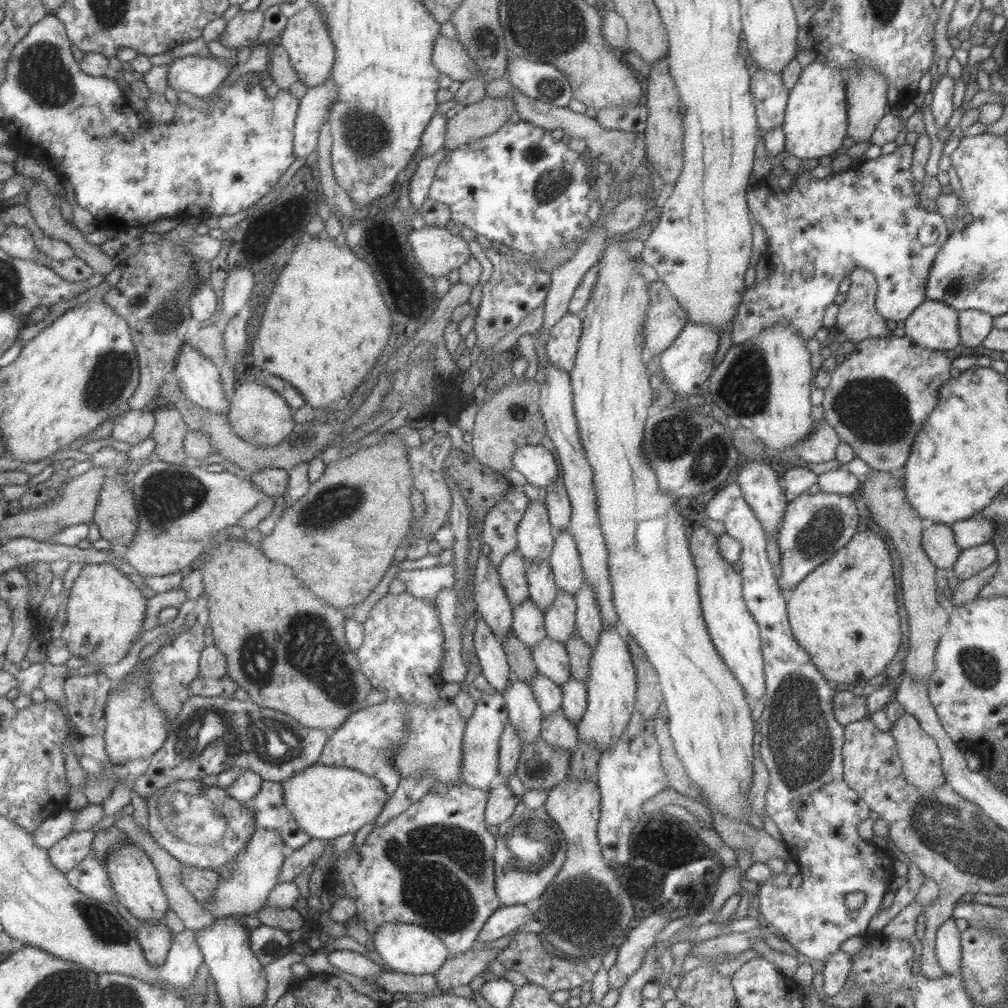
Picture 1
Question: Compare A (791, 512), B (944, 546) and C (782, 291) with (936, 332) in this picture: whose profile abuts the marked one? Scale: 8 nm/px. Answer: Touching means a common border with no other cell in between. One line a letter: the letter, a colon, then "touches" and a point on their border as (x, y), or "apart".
A: apart
B: apart
C: touches (914, 309)

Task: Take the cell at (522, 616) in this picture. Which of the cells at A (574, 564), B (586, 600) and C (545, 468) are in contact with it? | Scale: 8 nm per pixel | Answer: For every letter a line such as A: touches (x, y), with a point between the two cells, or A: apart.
A: apart
B: apart
C: apart

